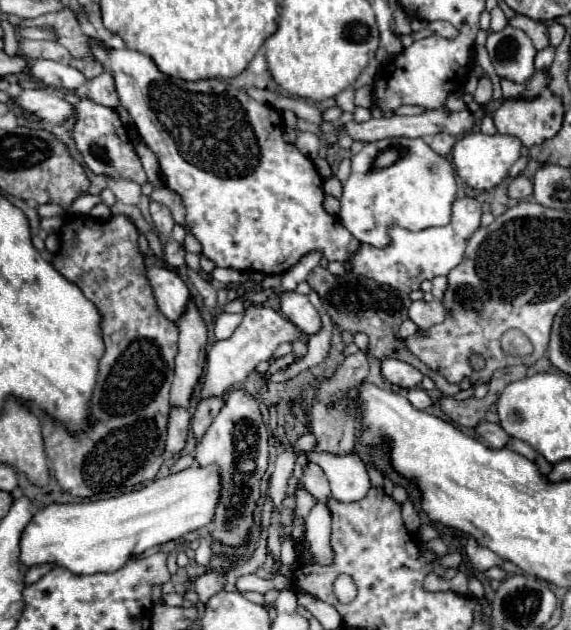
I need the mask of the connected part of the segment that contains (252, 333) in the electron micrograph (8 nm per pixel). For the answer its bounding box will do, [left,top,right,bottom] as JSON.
[201,306,307,398]

